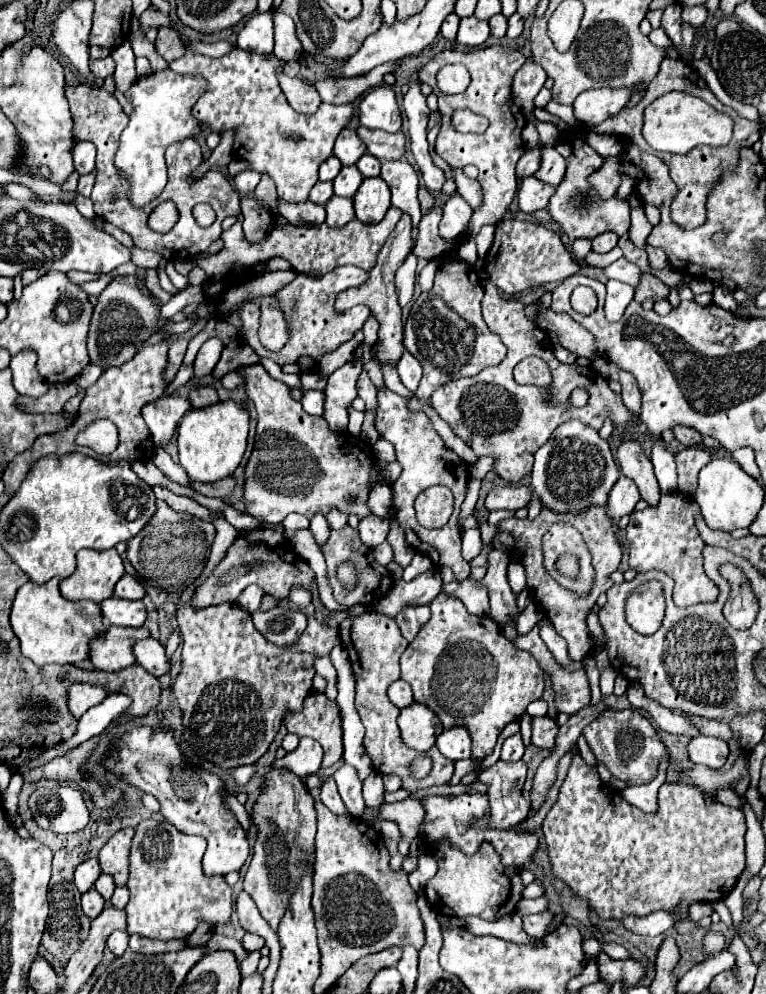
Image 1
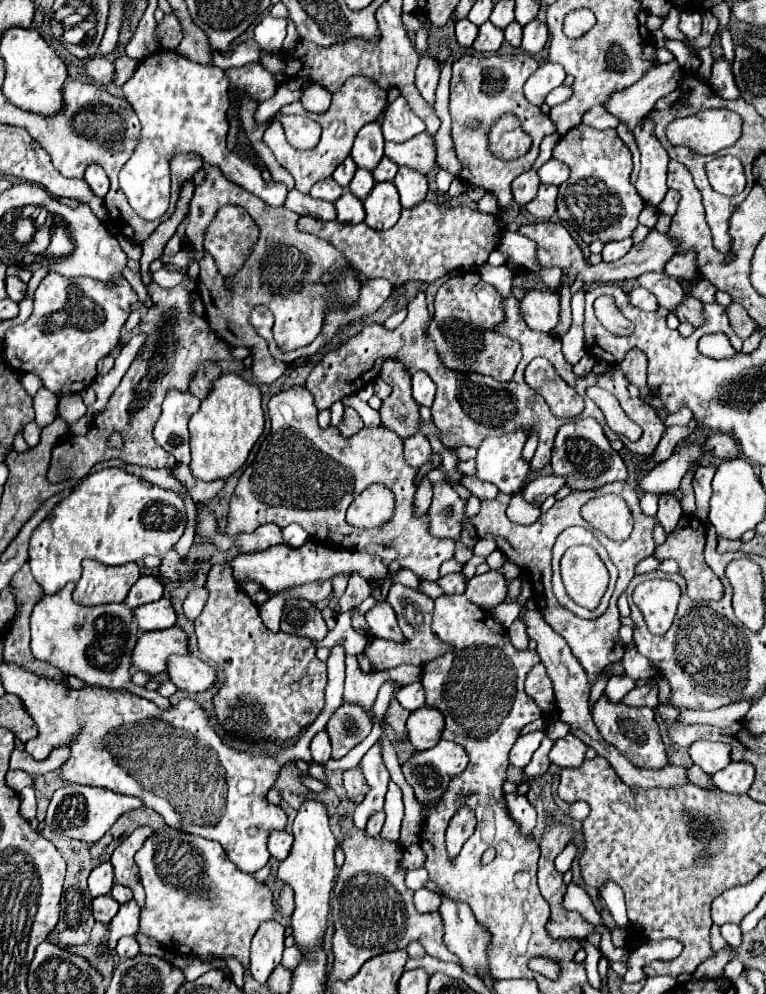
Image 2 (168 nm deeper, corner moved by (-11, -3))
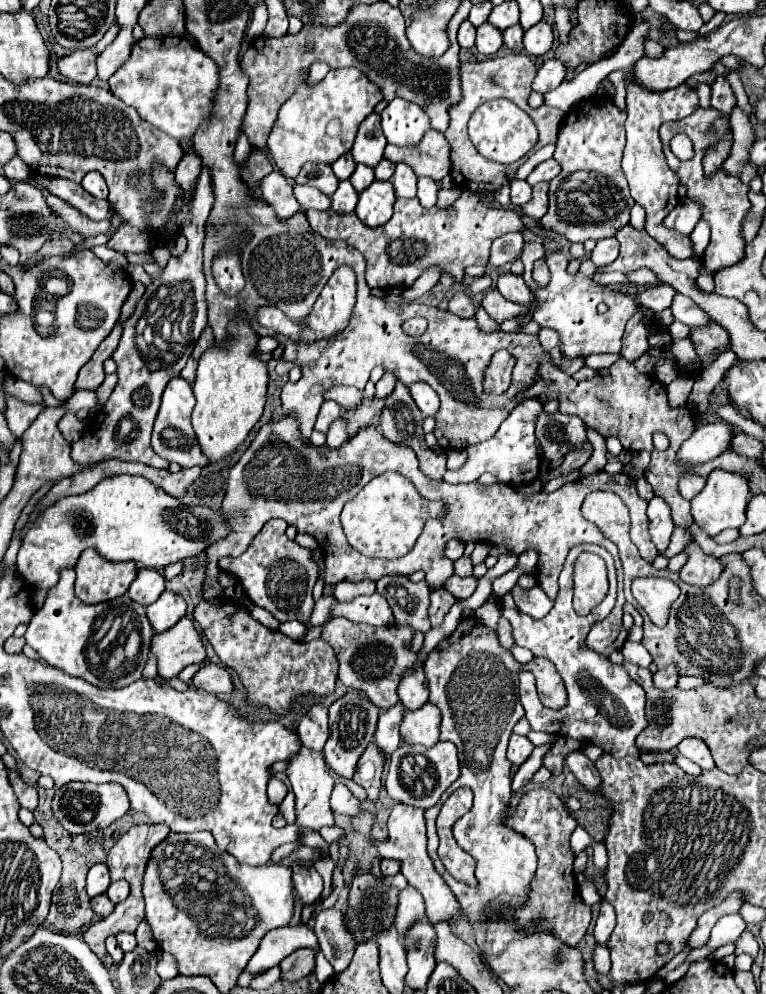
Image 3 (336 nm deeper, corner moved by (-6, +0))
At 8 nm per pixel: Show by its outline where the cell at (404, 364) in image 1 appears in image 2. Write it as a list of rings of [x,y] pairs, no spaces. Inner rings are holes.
[[[418,371],[412,377],[412,391],[414,391],[414,399],[416,399],[418,405],[432,407],[434,395],[436,395],[436,385],[424,371]]]

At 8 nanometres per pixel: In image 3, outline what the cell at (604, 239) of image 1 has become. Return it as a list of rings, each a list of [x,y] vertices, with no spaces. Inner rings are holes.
[[[605,238],[605,240],[599,240],[595,250],[591,252],[591,262],[595,266],[607,266],[617,256],[619,256],[619,242],[617,242],[617,238]]]

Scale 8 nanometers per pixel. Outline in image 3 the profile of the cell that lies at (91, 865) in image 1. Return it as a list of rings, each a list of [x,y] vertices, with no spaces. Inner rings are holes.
[[[95,864],[91,866],[89,874],[87,874],[87,894],[93,898],[93,896],[99,896],[99,894],[105,894],[107,888],[111,884],[111,878],[109,878],[109,868],[107,864]]]

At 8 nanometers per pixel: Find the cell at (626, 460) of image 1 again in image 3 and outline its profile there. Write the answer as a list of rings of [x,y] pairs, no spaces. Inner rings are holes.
[[[653,498],[649,502],[647,516],[649,516],[651,540],[655,542],[657,550],[663,552],[669,546],[671,532],[675,530],[675,524],[673,524],[671,512],[669,512],[669,504],[665,504],[665,500],[661,500],[661,498]]]

